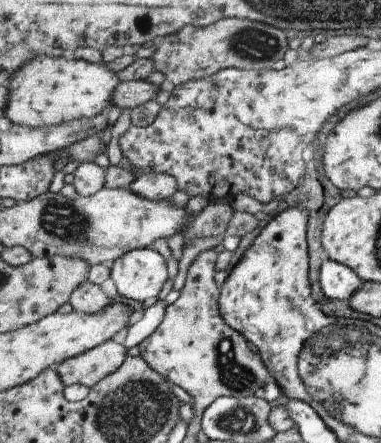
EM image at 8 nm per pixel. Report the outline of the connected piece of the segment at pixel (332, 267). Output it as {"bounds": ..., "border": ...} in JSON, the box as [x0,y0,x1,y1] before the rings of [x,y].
{"bounds":[320,259,363,299],"border":[[[332,259],[322,261],[320,267],[320,289],[328,299],[350,299],[354,291],[360,289],[363,279],[350,267]]]}

